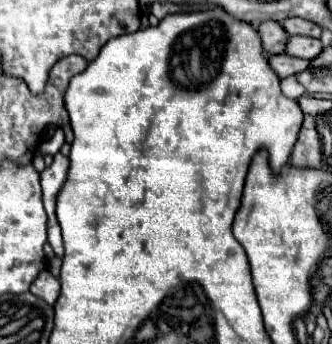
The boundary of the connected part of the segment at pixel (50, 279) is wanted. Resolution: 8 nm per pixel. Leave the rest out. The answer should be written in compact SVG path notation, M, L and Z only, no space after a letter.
M43 271L43 273L37 277L37 281L33 283L33 293L35 293L37 297L41 297L45 303L51 303L51 305L57 301L59 289L61 289L59 281L57 281L49 271Z

